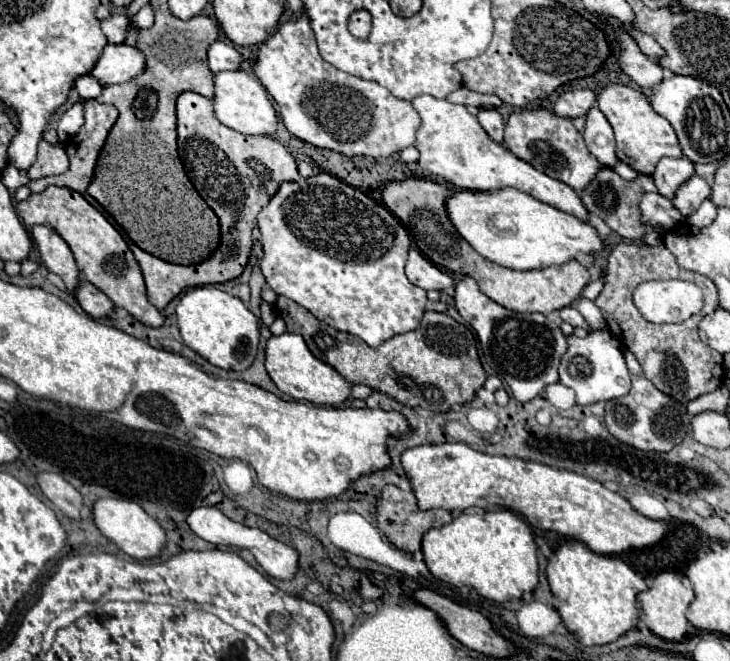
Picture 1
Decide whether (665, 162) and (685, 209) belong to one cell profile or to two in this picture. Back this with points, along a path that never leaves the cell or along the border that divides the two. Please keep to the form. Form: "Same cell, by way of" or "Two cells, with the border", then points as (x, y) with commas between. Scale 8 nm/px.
Two cells, with the border (672, 200), (678, 187), (686, 183), (695, 174)

